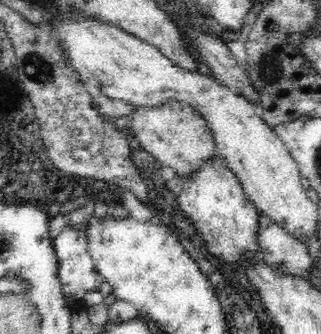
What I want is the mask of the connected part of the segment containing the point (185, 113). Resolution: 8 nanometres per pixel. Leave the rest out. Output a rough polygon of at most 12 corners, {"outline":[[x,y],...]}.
{"outline":[[190,103],[135,107],[134,135],[180,178],[216,155]]}

